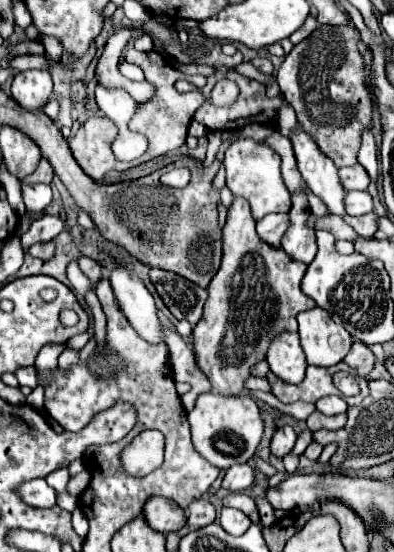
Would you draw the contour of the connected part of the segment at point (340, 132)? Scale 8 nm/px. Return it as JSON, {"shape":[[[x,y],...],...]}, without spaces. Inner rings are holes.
{"shape":[[[353,23],[347,25],[319,25],[311,37],[301,41],[299,45],[293,47],[293,51],[285,57],[281,69],[277,71],[277,83],[287,99],[289,105],[293,105],[297,113],[297,121],[301,127],[311,133],[319,149],[337,165],[337,167],[347,167],[357,163],[357,153],[361,147],[361,135],[363,131],[371,129],[371,115],[373,115],[373,97],[369,91],[367,83],[367,71],[363,57],[357,49],[361,37],[359,31],[353,27]]]}

